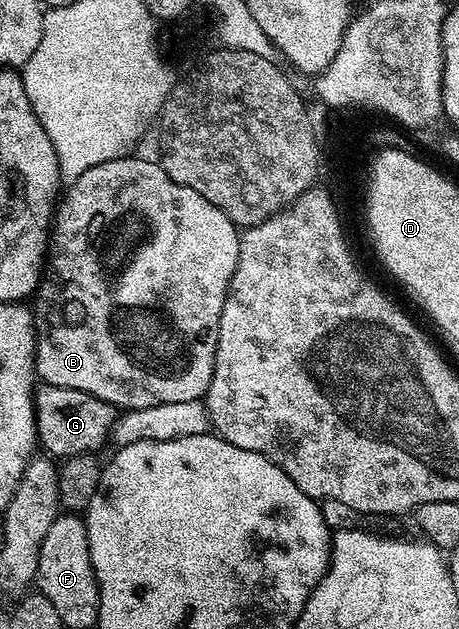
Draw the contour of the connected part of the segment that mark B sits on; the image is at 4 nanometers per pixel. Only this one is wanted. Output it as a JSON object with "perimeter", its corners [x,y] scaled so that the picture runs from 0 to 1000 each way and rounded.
{"perimeter":[[[283,245],[242,258],[216,258],[216,264],[198,264],[198,270],[181,270],[181,277],[172,277],[172,283],[139,300],[120,332],[89,448],[81,453],[68,483],[72,518],[81,525],[76,591],[87,609],[181,620],[257,652],[318,649],[355,639],[438,636],[455,618],[460,595],[468,588],[477,506],[486,499],[486,480],[521,417],[523,383],[516,358],[499,351],[486,334],[460,328],[442,308],[425,308],[425,302],[390,296],[390,289],[375,286],[340,253],[305,254],[298,245]]]}

